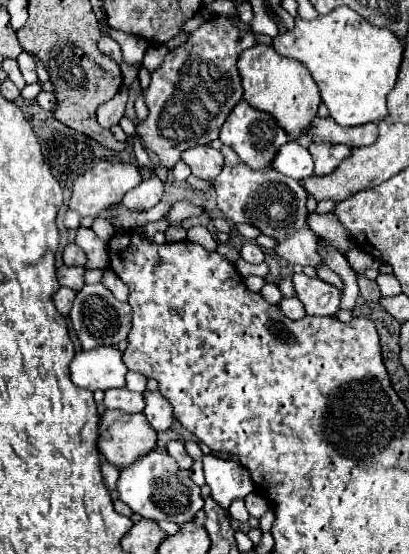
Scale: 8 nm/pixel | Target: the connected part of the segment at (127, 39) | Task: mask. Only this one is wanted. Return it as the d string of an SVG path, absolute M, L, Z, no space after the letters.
M111 28L111 38L115 42L119 42L121 52L123 52L123 62L131 64L131 66L141 66L145 50L147 50L147 42L143 38L133 38L129 34L121 34L117 30Z

